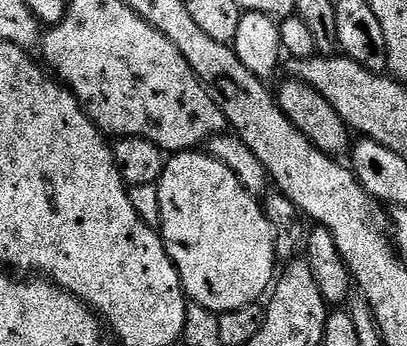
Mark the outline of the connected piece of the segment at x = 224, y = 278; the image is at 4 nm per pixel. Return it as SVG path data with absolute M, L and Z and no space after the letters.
M200 150L173 155L165 163L156 189L160 207L158 231L168 257L178 270L184 295L191 303L201 304L206 306L206 310L219 314L257 303L261 299L259 296L263 297L273 287L278 267L276 235L261 201L244 189L242 182L238 182L238 178L223 162Z

